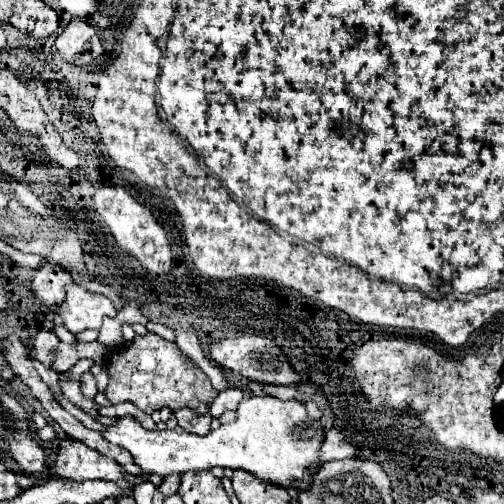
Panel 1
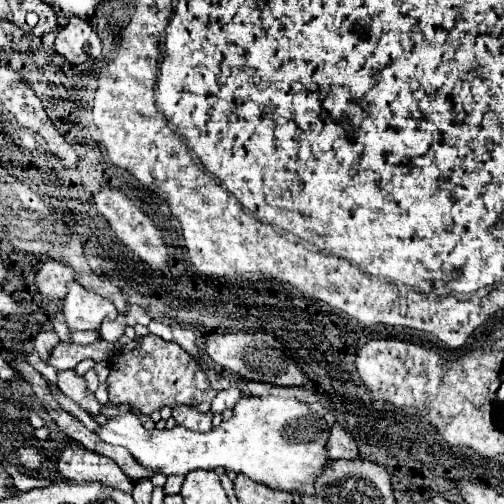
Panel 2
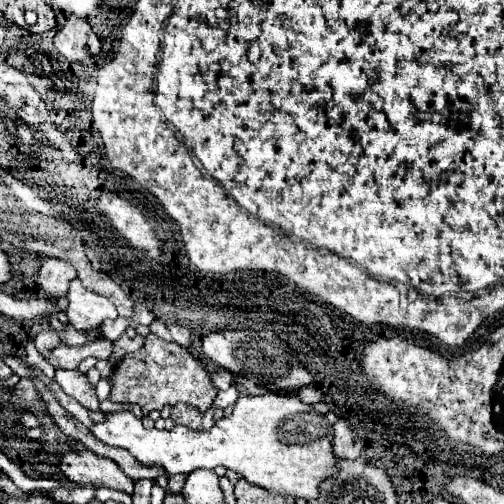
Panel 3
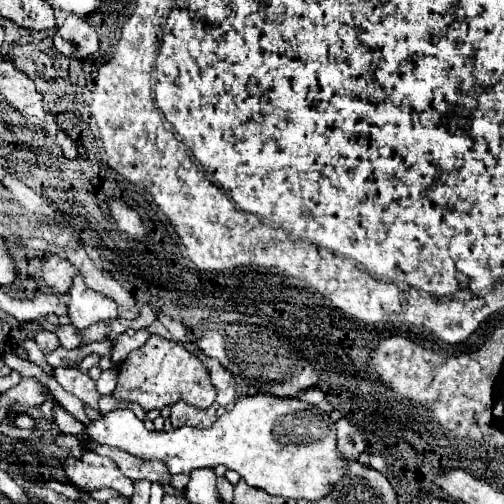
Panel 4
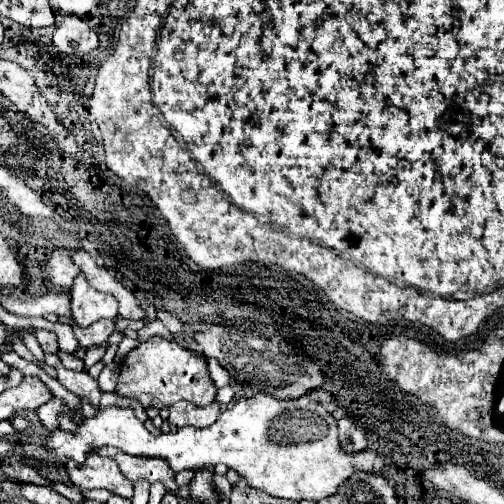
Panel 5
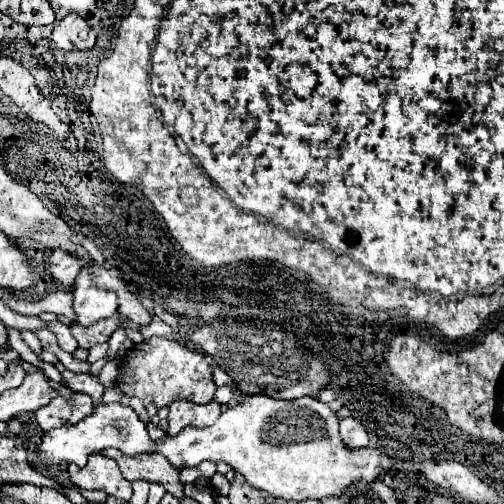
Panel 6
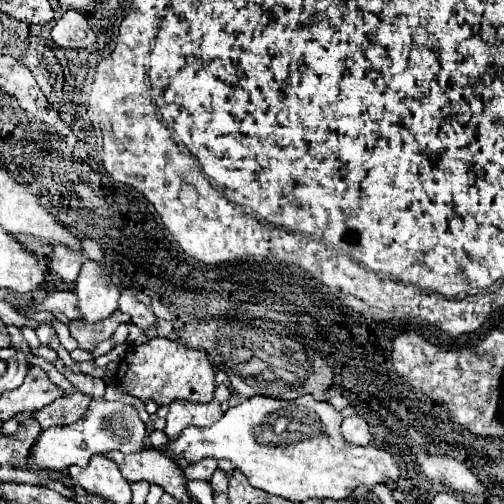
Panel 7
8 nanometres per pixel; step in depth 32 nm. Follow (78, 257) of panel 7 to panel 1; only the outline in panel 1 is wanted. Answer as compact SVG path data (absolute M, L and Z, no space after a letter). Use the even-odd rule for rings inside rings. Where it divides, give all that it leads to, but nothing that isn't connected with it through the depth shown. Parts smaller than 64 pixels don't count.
M44 264L36 270L32 290L36 298L46 306L60 306L66 296L66 284L72 282L70 272L60 264Z

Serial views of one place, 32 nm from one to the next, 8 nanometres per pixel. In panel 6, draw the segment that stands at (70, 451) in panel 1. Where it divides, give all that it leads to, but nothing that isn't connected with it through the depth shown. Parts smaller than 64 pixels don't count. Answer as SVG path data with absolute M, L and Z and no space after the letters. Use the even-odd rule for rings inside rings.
M92 454L84 468L70 464L68 474L72 484L84 490L102 490L120 502L128 502L132 496L130 482L122 478L118 464L102 454Z

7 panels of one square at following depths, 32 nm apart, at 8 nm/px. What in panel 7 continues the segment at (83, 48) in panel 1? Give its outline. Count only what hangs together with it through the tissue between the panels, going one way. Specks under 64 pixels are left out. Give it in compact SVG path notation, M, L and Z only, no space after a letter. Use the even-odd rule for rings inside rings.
M68 10L58 22L54 22L52 40L62 48L86 48L94 44L96 36L82 12Z

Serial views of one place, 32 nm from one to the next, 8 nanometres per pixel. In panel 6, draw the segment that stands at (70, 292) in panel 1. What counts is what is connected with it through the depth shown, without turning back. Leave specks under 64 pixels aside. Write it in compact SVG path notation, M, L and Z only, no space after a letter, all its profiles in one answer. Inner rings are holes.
M86 264L82 266L76 282L74 282L74 310L76 322L80 324L94 324L102 318L110 318L118 310L118 296L112 290L104 290L96 286L92 268Z

